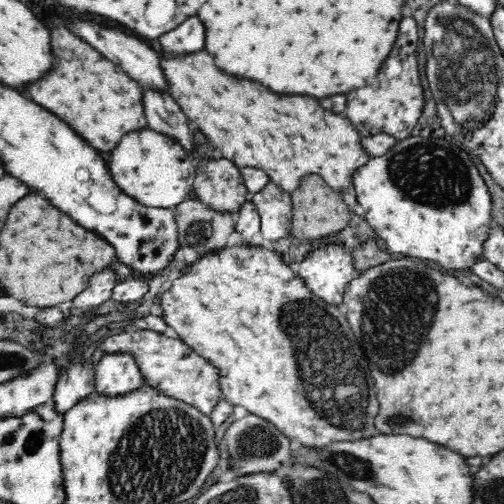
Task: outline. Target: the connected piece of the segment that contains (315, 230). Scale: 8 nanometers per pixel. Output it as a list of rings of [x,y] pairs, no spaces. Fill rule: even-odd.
[[[310,175],[300,188],[290,194],[294,204],[290,234],[299,241],[320,240],[326,236],[334,236],[338,232],[342,232],[352,220],[352,214],[344,202],[343,196],[328,186],[320,176]]]

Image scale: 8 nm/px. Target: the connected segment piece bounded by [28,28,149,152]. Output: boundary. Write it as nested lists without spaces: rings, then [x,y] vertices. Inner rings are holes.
[[[58,28],[58,30],[54,30],[54,56],[56,56],[56,66],[54,66],[52,76],[46,78],[46,84],[30,86],[28,92],[32,94],[32,98],[36,102],[46,106],[50,112],[58,114],[62,120],[66,120],[78,135],[86,138],[92,147],[100,152],[112,150],[122,142],[122,138],[128,132],[132,133],[136,130],[140,132],[140,130],[148,129],[142,86],[136,80],[132,80],[118,64],[104,58],[94,48],[94,45],[86,44],[86,40],[81,36],[66,30],[66,28]]]

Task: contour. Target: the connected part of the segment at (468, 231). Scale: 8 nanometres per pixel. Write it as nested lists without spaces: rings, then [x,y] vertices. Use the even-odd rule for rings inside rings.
[[[420,136],[403,138],[390,154],[372,158],[370,164],[358,168],[353,183],[363,215],[377,236],[384,240],[391,254],[398,252],[412,258],[432,260],[436,262],[436,268],[450,270],[464,277],[480,259],[487,259],[485,242],[490,238],[494,226],[494,200],[478,168],[470,160],[469,152],[438,139]]]

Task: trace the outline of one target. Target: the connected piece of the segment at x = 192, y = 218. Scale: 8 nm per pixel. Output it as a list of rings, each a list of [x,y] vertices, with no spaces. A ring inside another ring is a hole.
[[[187,199],[178,204],[173,211],[182,247],[192,246],[202,255],[213,249],[226,247],[226,239],[233,232],[231,214],[216,212],[206,207],[199,199]]]

